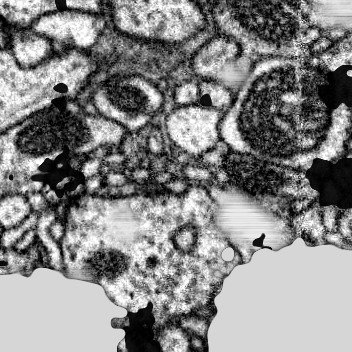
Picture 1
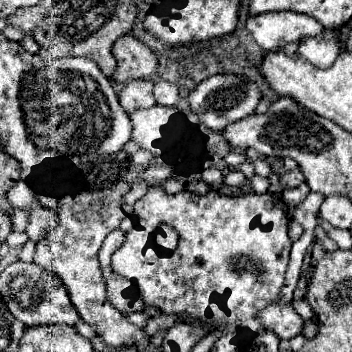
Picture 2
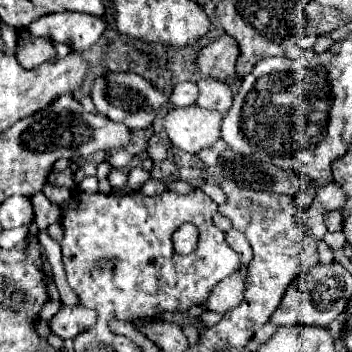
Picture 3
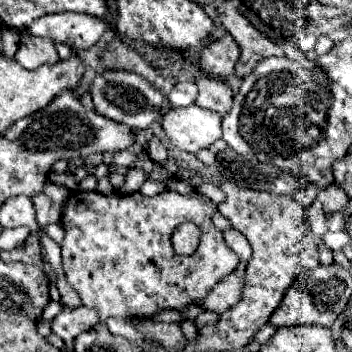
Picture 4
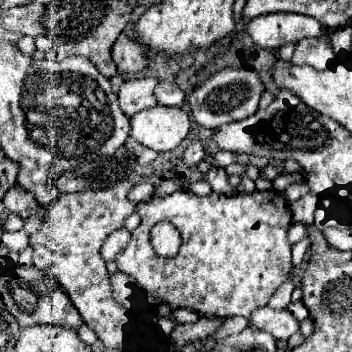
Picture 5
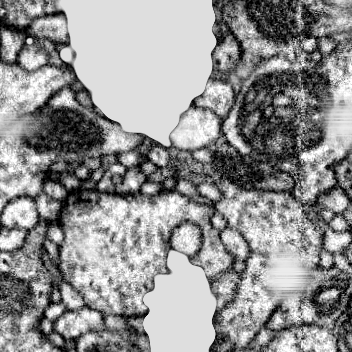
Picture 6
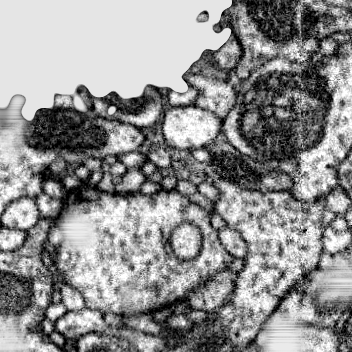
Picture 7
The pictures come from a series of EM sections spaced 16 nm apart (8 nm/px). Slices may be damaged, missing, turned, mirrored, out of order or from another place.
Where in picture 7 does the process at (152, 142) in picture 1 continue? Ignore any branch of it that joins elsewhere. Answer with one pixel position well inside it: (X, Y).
(160, 156)

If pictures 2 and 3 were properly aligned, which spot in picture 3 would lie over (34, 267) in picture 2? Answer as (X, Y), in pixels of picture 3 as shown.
(317, 267)

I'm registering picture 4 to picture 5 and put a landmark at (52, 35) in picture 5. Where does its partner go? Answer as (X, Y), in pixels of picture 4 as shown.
(299, 35)

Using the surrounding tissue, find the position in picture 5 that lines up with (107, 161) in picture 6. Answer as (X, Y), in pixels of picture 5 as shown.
(244, 161)

